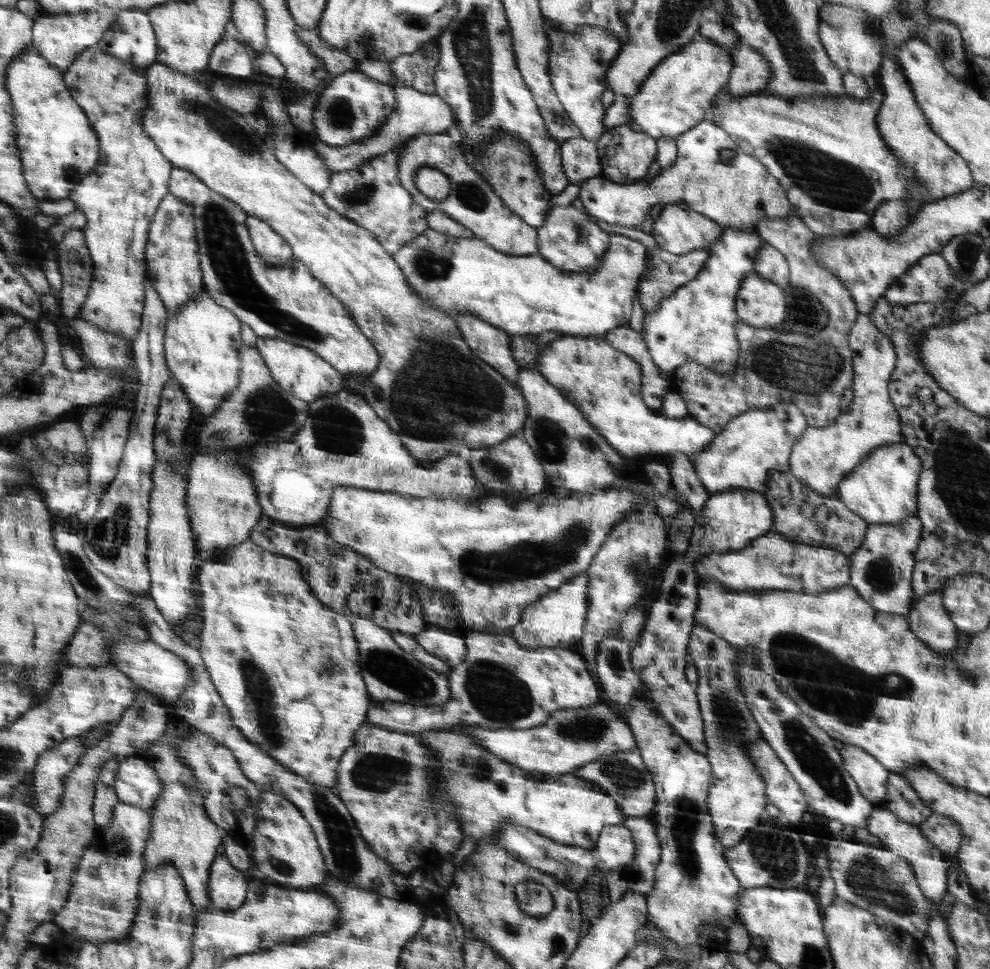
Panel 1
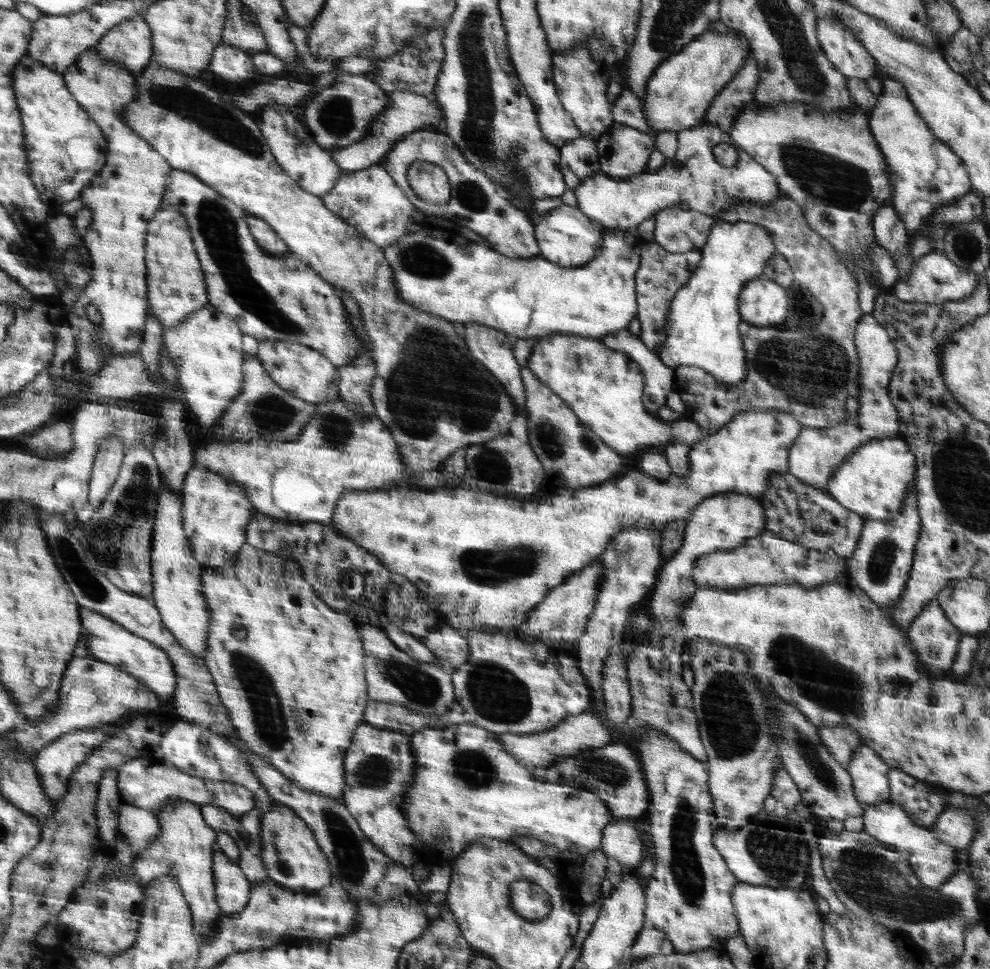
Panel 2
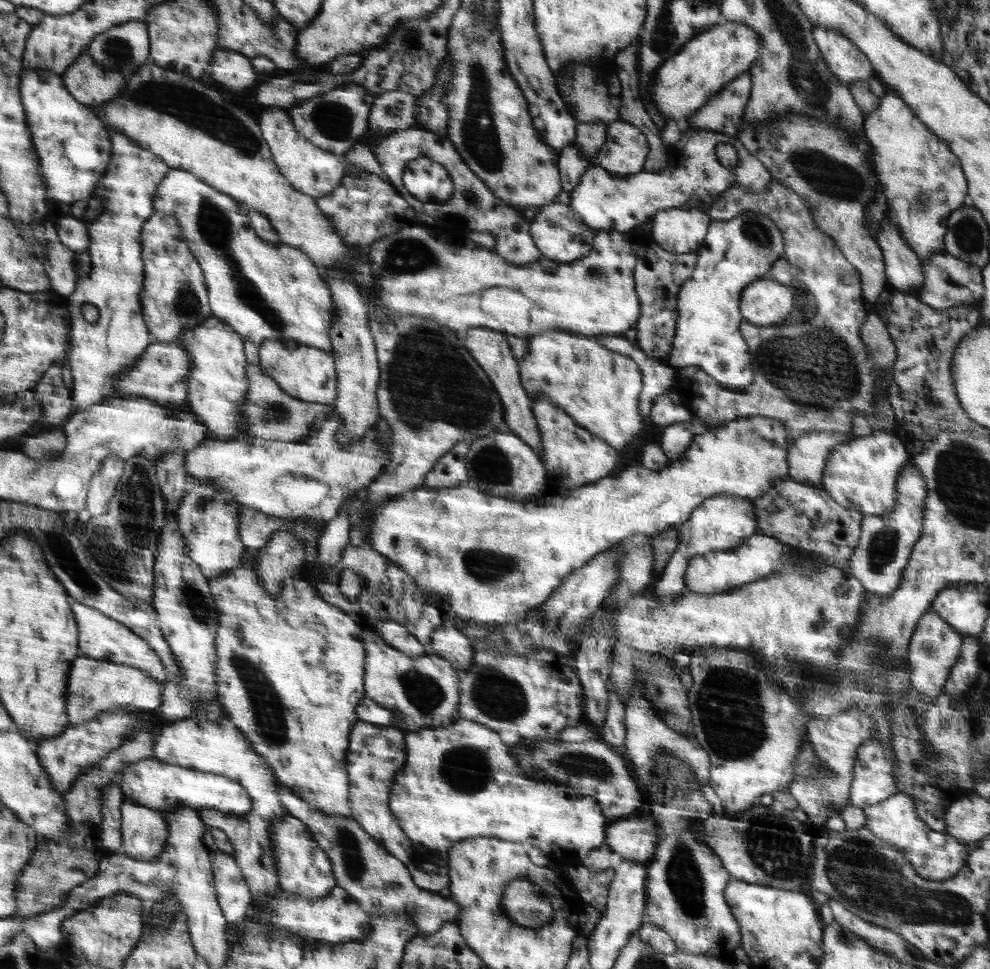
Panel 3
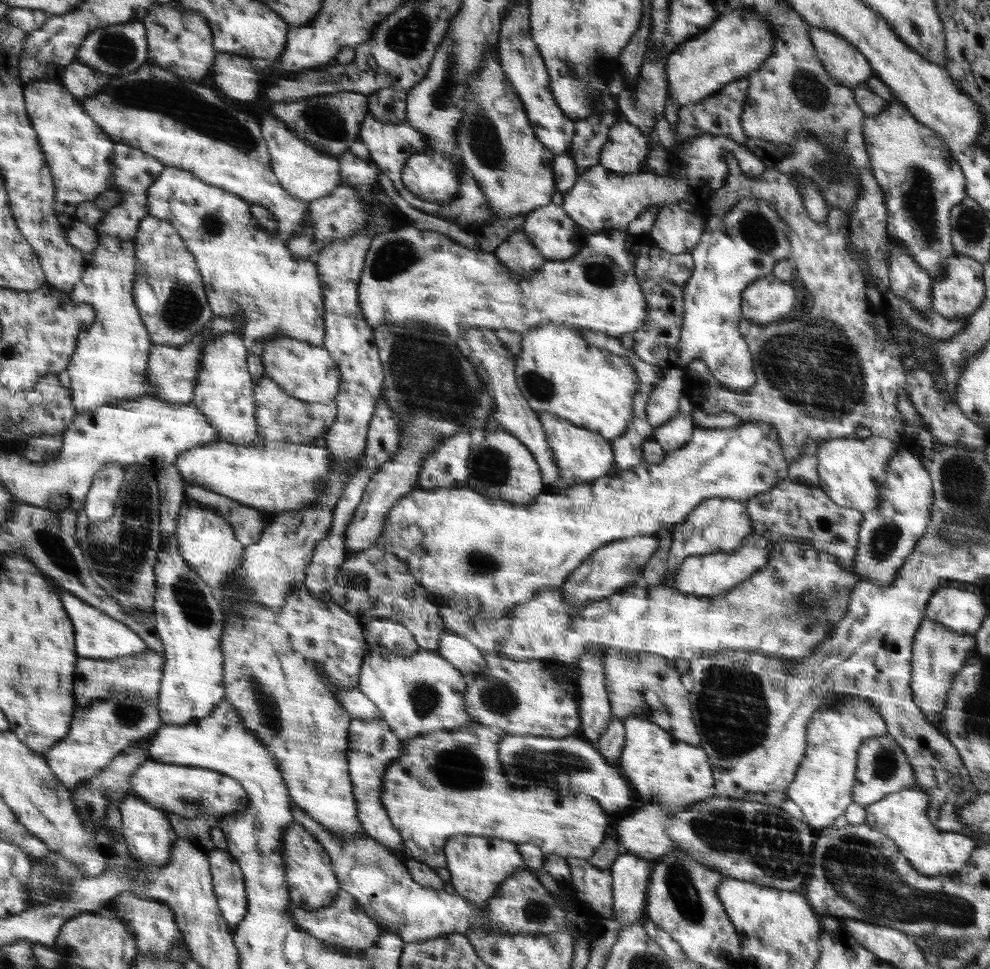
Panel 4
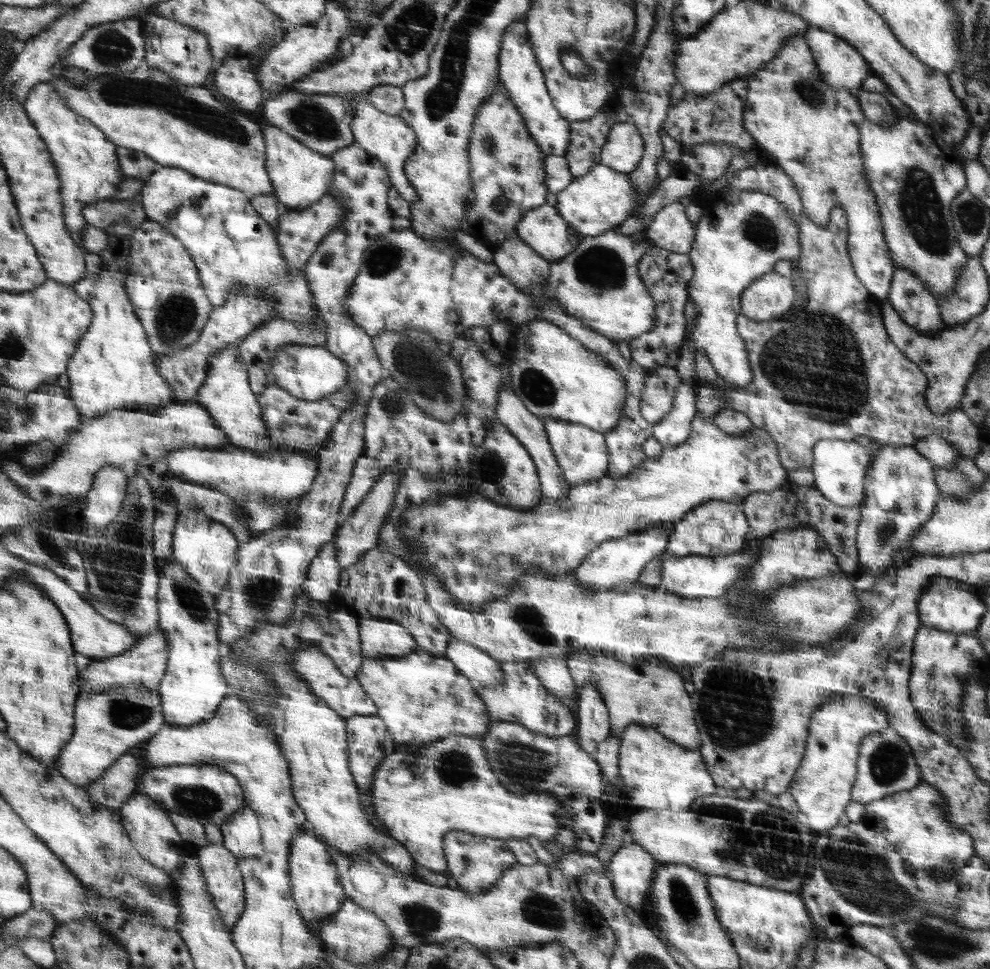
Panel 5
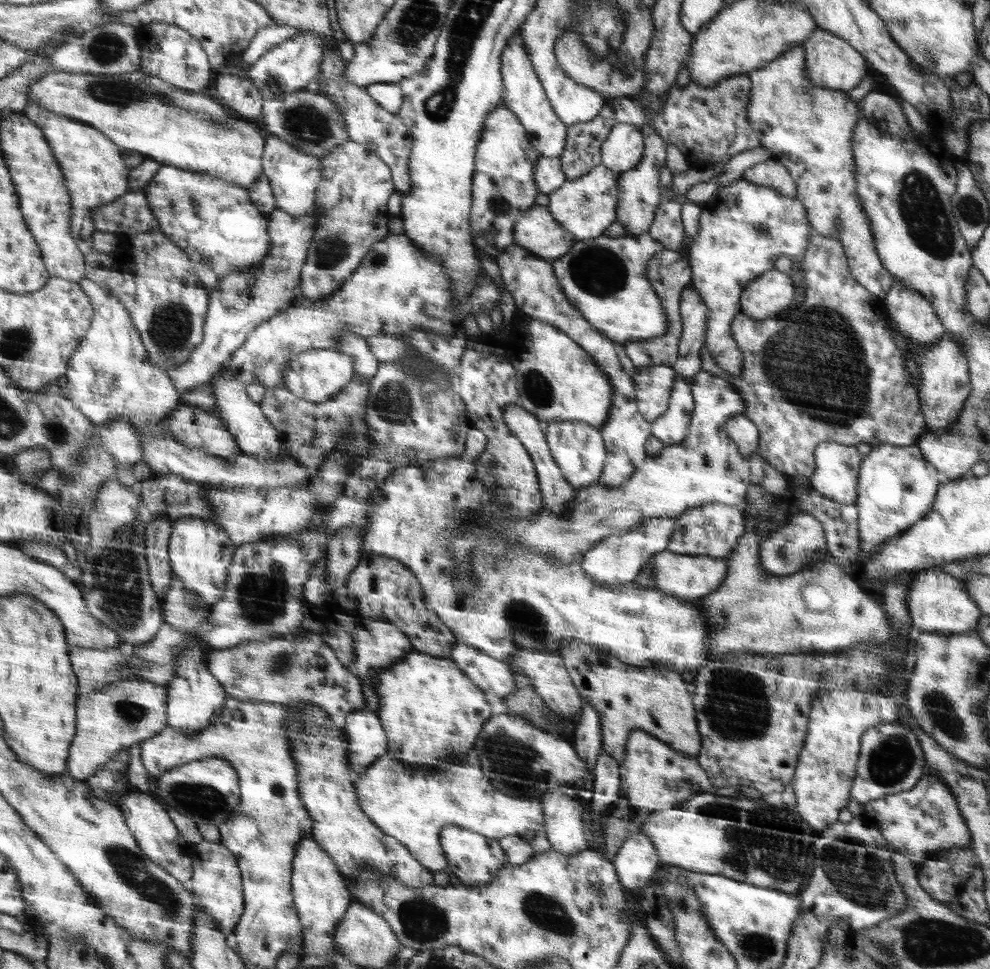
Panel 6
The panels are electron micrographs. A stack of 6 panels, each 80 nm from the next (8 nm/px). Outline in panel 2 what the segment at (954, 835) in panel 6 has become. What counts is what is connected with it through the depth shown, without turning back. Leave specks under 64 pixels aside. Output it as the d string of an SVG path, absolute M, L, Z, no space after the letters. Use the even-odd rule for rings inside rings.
M886 800L883 803L865 806L863 818L864 831L907 858L919 881L927 887L935 889L943 885L958 868L956 863L958 850L941 841L929 828L912 822L909 814L897 802Z

